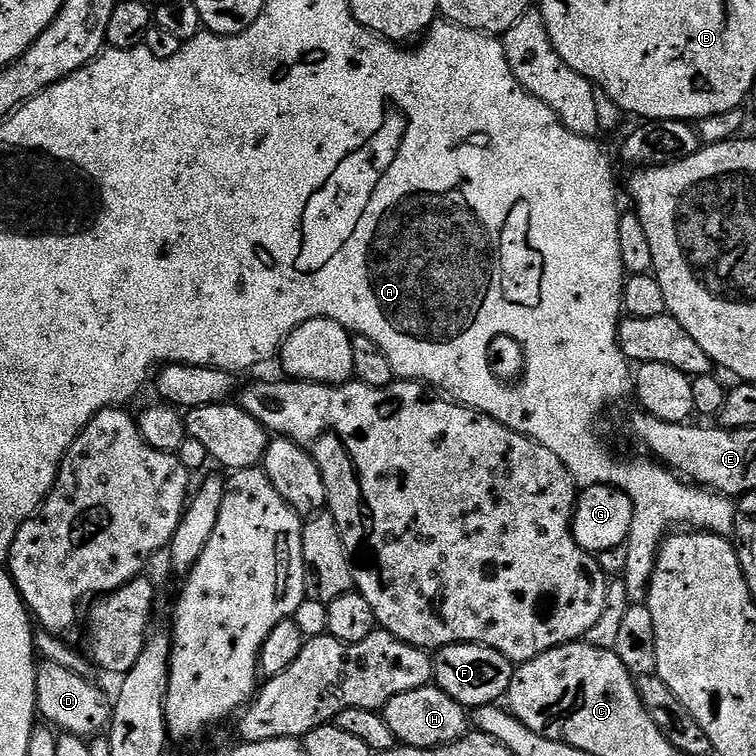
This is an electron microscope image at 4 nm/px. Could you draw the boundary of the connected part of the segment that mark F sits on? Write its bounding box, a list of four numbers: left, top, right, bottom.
[432,644,515,710]

